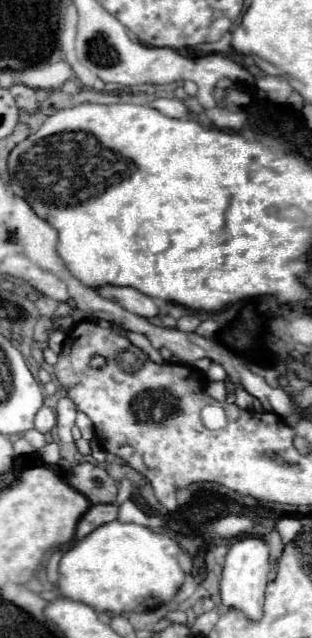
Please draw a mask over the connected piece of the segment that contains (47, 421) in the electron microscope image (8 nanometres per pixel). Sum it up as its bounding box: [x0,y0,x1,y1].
[35,407,57,433]

